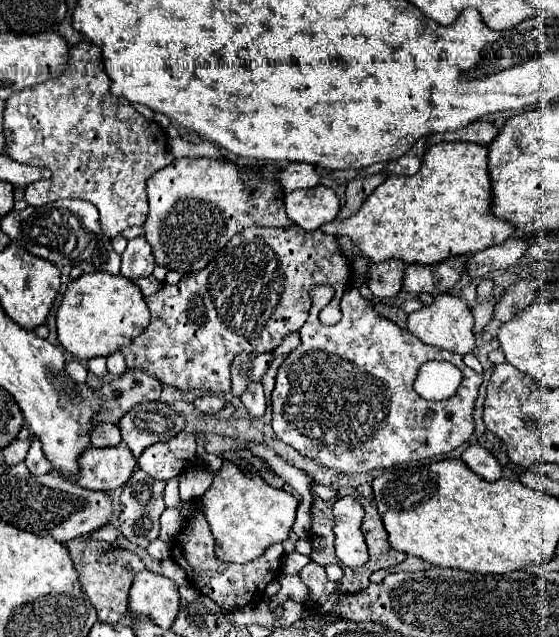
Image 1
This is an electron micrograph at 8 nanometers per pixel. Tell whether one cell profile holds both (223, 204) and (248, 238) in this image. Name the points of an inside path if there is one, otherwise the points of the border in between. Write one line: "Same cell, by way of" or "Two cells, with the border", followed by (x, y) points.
Two cells, with the border (183, 276), (199, 272), (210, 262), (213, 262), (216, 254), (221, 252), (225, 245), (243, 229), (252, 226), (288, 229), (294, 224)

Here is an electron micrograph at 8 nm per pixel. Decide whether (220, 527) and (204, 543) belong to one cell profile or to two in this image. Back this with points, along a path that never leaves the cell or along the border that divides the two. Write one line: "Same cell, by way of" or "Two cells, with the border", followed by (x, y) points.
Two cells, with the border (199, 501), (202, 503), (200, 510), (205, 516), (211, 528), (211, 533), (215, 538), (215, 553), (217, 557), (229, 563), (240, 564)

